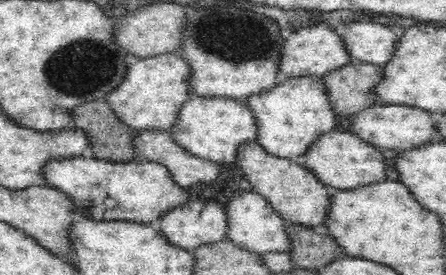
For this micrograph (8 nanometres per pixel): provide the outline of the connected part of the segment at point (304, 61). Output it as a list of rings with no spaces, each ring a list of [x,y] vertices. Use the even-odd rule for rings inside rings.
[[[312,25],[312,27],[302,27],[298,31],[294,31],[289,35],[290,39],[286,39],[282,43],[282,51],[280,51],[280,59],[278,73],[276,73],[277,82],[284,82],[286,79],[320,76],[324,77],[328,73],[347,65],[352,60],[349,53],[344,48],[342,35],[336,29],[330,29],[326,25]]]

